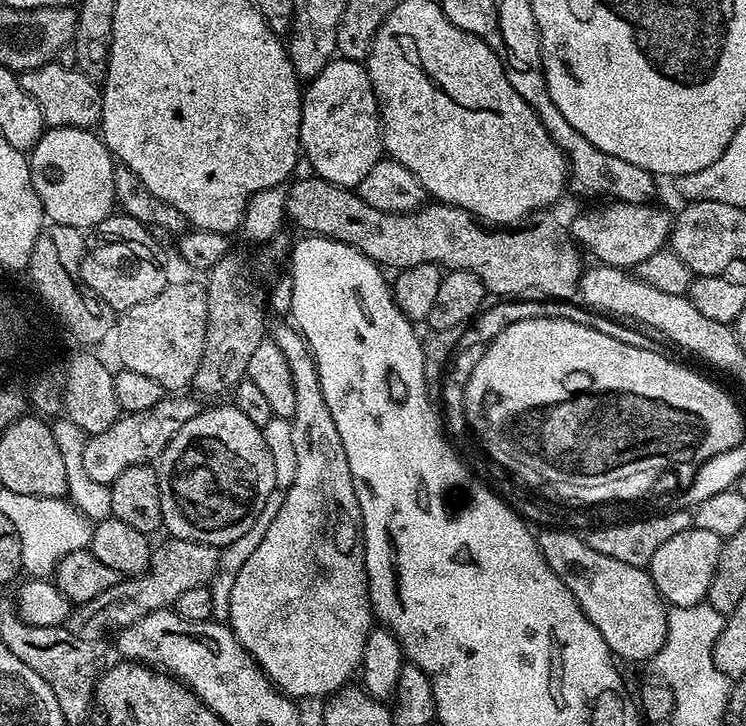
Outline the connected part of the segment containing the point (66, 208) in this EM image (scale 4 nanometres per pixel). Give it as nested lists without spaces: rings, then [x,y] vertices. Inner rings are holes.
[[[48,128],[41,134],[30,153],[30,178],[34,182],[36,198],[42,202],[44,215],[53,224],[91,230],[117,207],[114,176],[117,165],[114,157],[95,131],[86,128]]]

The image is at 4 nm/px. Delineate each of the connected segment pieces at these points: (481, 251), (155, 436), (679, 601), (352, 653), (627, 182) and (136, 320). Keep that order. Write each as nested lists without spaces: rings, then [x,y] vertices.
[[[308,174],[305,180],[293,179],[288,184],[288,197],[285,202],[285,210],[287,212],[287,219],[293,220],[298,227],[301,228],[301,233],[311,234],[314,236],[325,236],[331,240],[337,240],[343,244],[349,244],[358,249],[362,254],[366,254],[371,260],[375,260],[377,264],[383,266],[385,269],[396,268],[395,270],[403,270],[412,268],[415,264],[438,264],[441,269],[455,270],[457,272],[469,272],[474,274],[481,282],[484,283],[485,289],[489,293],[492,292],[493,297],[496,298],[515,298],[518,300],[558,300],[561,302],[568,302],[577,295],[580,287],[580,277],[582,275],[582,267],[580,268],[580,256],[576,253],[578,251],[577,245],[574,243],[573,237],[570,235],[567,227],[559,228],[552,220],[544,220],[541,224],[532,224],[529,228],[525,226],[485,226],[481,221],[477,220],[471,212],[467,212],[465,208],[456,208],[452,204],[441,204],[439,202],[429,203],[423,208],[416,209],[415,212],[383,212],[382,210],[374,210],[368,205],[363,198],[360,197],[353,189],[343,188],[334,182],[326,182],[320,176],[315,174]]]
[[[165,398],[159,400],[156,405],[145,412],[126,412],[120,415],[114,422],[114,426],[110,426],[110,430],[102,430],[97,436],[88,436],[85,442],[85,448],[82,450],[82,464],[86,468],[86,473],[94,482],[111,486],[118,478],[118,474],[122,474],[122,470],[126,470],[135,464],[147,464],[155,461],[166,450],[166,446],[170,442],[170,438],[174,433],[182,427],[190,418],[194,418],[202,410],[201,405],[196,405],[192,400],[176,400],[180,398]]]
[[[695,526],[662,542],[646,569],[662,599],[674,608],[705,603],[714,570],[718,566],[721,543],[722,538],[718,534]]]
[[[291,323],[271,325],[270,338],[286,357],[290,378],[294,380],[294,414],[291,438],[298,461],[294,482],[284,492],[282,510],[278,510],[270,530],[258,542],[258,547],[246,566],[238,570],[230,590],[230,610],[227,625],[236,640],[250,653],[257,666],[286,696],[298,698],[327,698],[345,687],[350,676],[363,665],[364,647],[374,627],[372,603],[368,597],[368,575],[364,561],[364,523],[346,462],[346,446],[334,426],[334,414],[326,406],[322,382],[318,378],[316,360],[299,328]]]
[[[551,107],[540,108],[538,115],[544,121],[546,130],[554,138],[556,145],[564,151],[568,158],[571,191],[576,191],[580,196],[609,196],[609,201],[622,203],[648,204],[656,192],[657,177],[651,172],[642,170],[642,166],[633,166],[623,158],[614,158],[614,154],[606,154],[606,150],[598,150],[560,112]]]
[[[169,283],[162,294],[150,298],[150,302],[138,302],[138,306],[119,313],[114,325],[119,363],[134,370],[134,374],[154,378],[168,394],[179,393],[176,392],[179,388],[188,388],[193,383],[202,362],[206,334],[207,294],[200,284]]]

